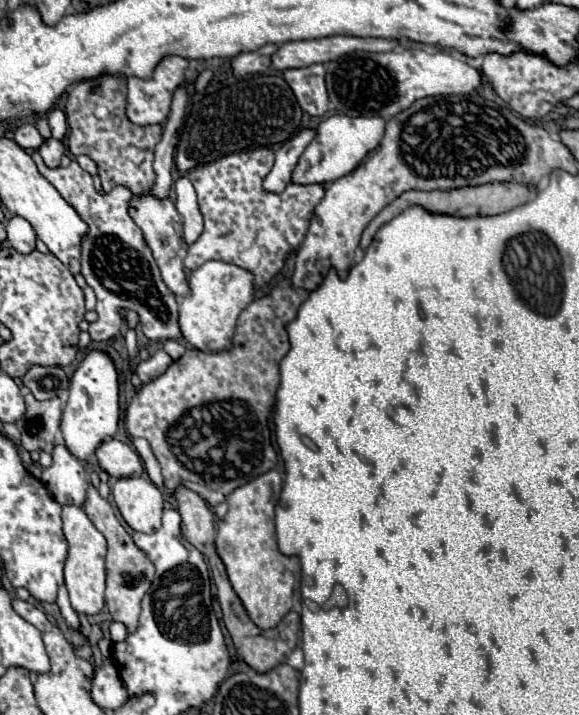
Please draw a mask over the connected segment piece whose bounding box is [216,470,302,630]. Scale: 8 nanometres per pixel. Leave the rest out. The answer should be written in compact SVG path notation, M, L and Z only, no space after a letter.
M270 470L250 484L236 488L228 496L228 514L218 522L216 552L226 566L228 580L242 600L250 620L262 628L276 628L278 622L294 608L294 594L300 586L300 562L280 554L274 530L274 502L278 500L282 478L276 470Z

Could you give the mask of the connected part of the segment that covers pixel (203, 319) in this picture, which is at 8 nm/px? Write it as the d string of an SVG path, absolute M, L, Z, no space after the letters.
M206 262L188 276L190 294L180 300L180 332L188 344L204 352L218 352L230 346L240 312L254 300L252 274L226 262Z

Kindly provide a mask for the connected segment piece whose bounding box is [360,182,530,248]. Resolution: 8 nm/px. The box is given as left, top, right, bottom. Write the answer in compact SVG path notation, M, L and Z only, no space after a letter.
M494 182L494 184L480 184L480 186L464 186L464 188L454 188L454 190L408 190L402 196L398 196L394 202L390 202L364 230L362 234L362 242L360 246L366 248L370 246L376 230L380 226L384 226L386 222L390 222L394 216L402 214L408 206L412 204L420 204L430 212L438 212L438 214L452 214L452 216L490 216L490 214L502 214L508 212L516 206L526 204L530 198L530 190L526 184L518 184L518 182Z

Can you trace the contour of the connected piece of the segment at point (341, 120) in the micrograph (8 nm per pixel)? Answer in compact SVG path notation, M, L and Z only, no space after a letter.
M334 114L334 116L326 118L316 128L314 140L308 144L308 148L300 156L300 160L292 172L292 182L304 184L304 186L330 184L330 182L350 174L360 164L360 160L378 146L380 138L382 138L382 128L384 128L384 118L378 118L378 116L352 118L352 116Z

